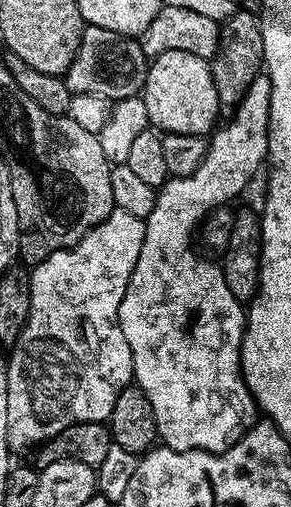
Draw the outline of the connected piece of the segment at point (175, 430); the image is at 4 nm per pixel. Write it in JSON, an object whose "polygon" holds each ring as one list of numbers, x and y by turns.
{"polygon":[[265,71,260,72,260,75,257,76,253,82,250,83,249,89,246,91,243,101,239,103,239,106,234,108,232,112,232,119,228,121,224,127,221,125,216,126,214,130,210,132,209,138,206,140,207,145,207,155,201,161,201,165,197,165,197,169,193,172,192,175,181,175,178,177,168,178,167,182,163,184,162,187,158,188,155,204,153,205,153,209,150,213,145,217,145,241,141,245,141,253,137,257,137,265,133,265,133,273,129,277,129,285,125,289,125,297,121,301,121,309,119,310,119,324,121,325,121,333,125,333,125,341,129,341,129,349,133,353,133,365,135,366,135,378,134,382,143,390,145,393,145,397,149,397,149,405,153,405,153,417,157,421,157,429,159,430,159,439,161,440,162,446,172,447,175,451,214,451,216,453,221,451,226,451,229,446,229,435,234,436,236,434,235,426,239,423,239,415,243,415,246,413,250,407,253,407,253,400,251,398,251,393,247,389,247,384,243,382,243,373,239,365,239,346,241,345,241,341,243,340,243,329,245,326,245,307,244,304,240,301,239,298,234,295,234,293,229,289,229,285,225,281,225,277,223,276,223,268,220,266,218,262,215,263,211,259,199,259,199,255,197,252,191,248,191,239,193,243,193,236,196,234,197,228,203,222,203,216,210,213,210,211,215,207,222,207,224,205,230,204,232,201,231,198,238,196,241,191,245,189,246,182,249,181,251,177,255,175,255,172,260,170,264,166,266,157,267,157,267,149,269,147,269,129,271,128,271,95,272,95,272,81,271,78,267,75]]}

